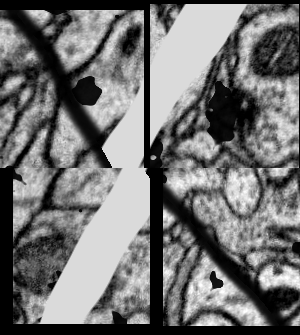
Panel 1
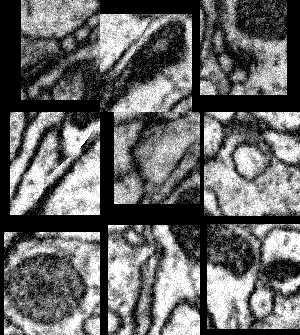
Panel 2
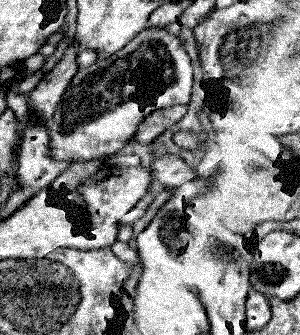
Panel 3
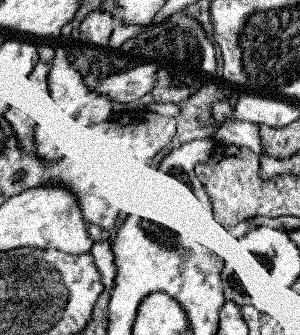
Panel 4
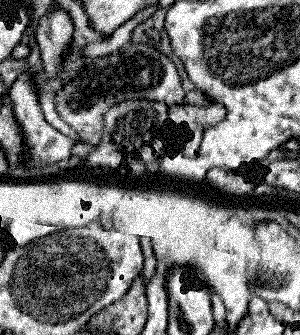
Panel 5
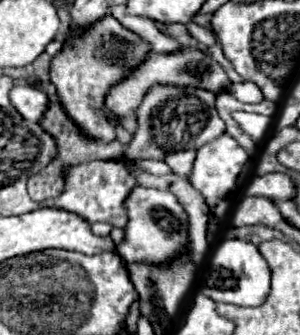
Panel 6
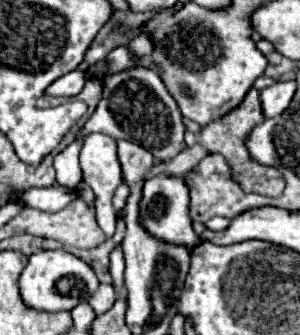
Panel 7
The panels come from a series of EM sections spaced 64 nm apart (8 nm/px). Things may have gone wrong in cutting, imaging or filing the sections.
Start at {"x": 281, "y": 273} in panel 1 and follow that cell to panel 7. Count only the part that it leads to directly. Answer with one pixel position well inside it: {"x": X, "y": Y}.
{"x": 53, "y": 281}

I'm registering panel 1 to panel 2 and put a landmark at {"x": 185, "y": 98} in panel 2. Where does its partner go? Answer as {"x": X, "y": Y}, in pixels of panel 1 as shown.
{"x": 178, "y": 120}

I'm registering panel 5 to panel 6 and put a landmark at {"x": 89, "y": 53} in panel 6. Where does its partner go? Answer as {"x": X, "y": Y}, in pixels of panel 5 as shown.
{"x": 54, "y": 62}

